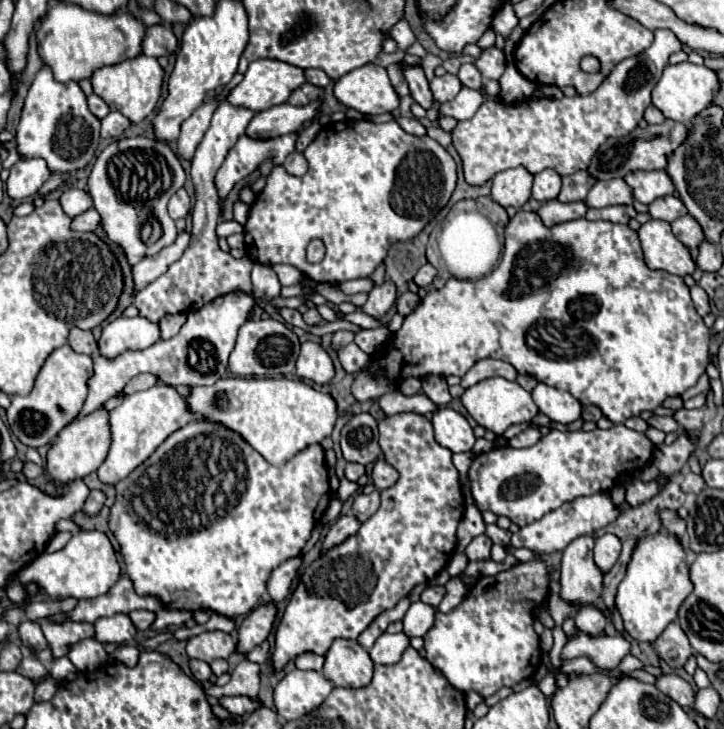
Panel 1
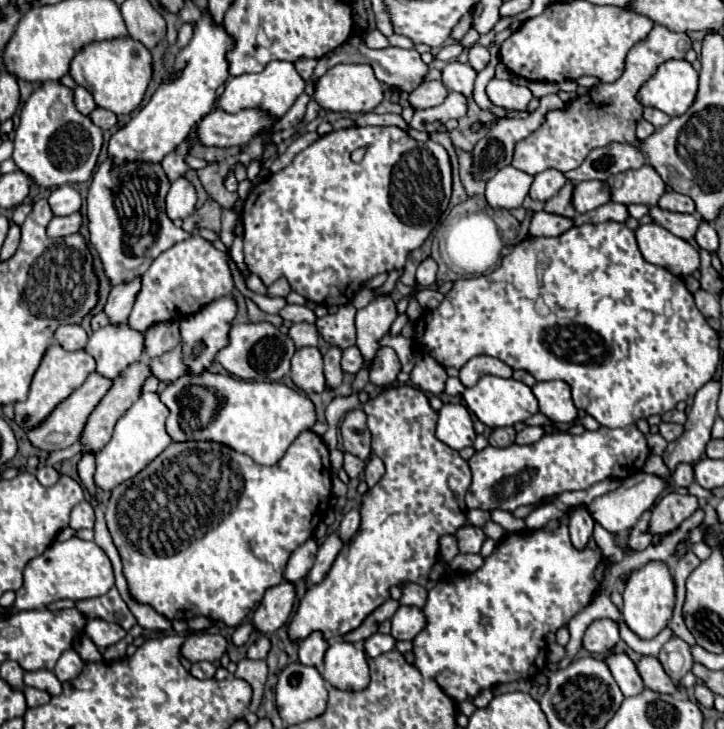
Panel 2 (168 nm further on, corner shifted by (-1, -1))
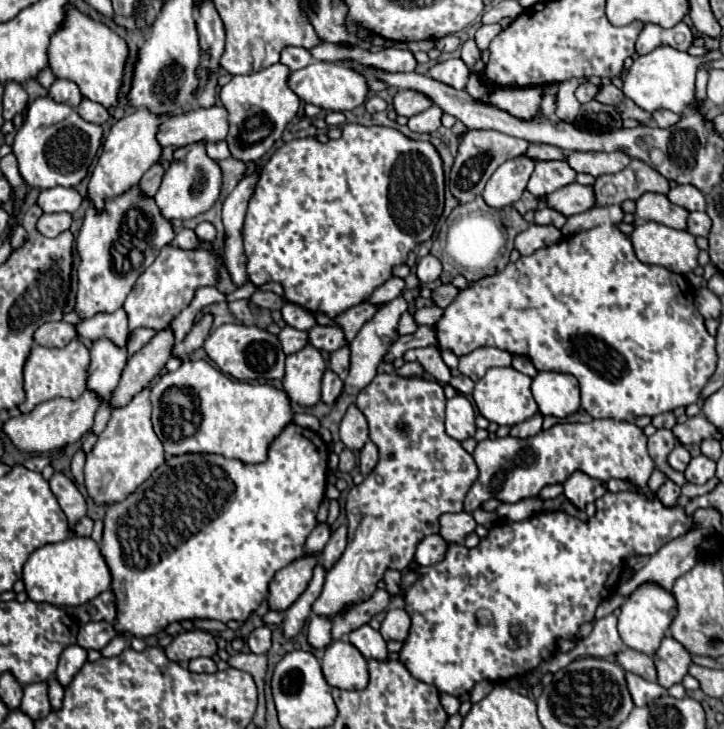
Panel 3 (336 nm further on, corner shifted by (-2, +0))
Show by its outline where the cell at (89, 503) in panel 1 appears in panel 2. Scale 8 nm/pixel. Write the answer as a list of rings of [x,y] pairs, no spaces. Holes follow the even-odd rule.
[[[82,500],[72,508],[70,528],[94,528],[94,506],[88,500]]]

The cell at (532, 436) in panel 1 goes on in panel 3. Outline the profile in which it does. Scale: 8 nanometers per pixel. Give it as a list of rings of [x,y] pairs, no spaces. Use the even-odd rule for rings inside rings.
[[[537,413],[537,415],[513,425],[509,435],[511,437],[519,437],[519,439],[529,439],[529,437],[533,437],[533,435],[537,435],[541,431],[541,421],[543,421],[543,415]]]

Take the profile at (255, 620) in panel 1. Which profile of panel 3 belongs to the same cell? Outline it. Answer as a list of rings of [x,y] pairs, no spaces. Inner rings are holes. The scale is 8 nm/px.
[[[305,553],[301,559],[295,559],[293,563],[283,567],[281,571],[277,571],[277,575],[273,577],[273,581],[269,585],[271,609],[285,611],[305,591],[317,563],[319,563],[317,555]]]

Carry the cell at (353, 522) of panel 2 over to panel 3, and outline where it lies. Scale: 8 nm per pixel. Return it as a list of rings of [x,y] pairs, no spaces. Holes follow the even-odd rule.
[[[341,525],[337,531],[333,531],[329,543],[325,545],[321,557],[321,565],[325,571],[329,571],[333,567],[333,563],[337,563],[337,559],[341,557],[341,553],[345,551],[345,545],[347,545],[347,525]]]

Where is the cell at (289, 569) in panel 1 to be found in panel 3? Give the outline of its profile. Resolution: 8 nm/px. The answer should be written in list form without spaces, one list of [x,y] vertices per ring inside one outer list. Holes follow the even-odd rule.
[[[319,523],[311,535],[307,537],[307,543],[305,543],[305,553],[321,553],[325,543],[329,541],[329,535],[331,535],[331,527],[327,523]]]

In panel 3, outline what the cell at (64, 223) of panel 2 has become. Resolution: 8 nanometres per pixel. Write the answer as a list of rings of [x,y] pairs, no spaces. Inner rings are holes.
[[[51,213],[51,215],[41,215],[37,221],[37,229],[45,237],[57,237],[59,233],[67,231],[71,225],[71,215],[69,213]]]

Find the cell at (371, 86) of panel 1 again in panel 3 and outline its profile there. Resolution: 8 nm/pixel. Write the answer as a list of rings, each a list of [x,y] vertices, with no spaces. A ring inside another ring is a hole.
[[[313,61],[309,63],[309,67],[297,69],[289,73],[289,89],[305,103],[313,103],[321,109],[327,111],[349,111],[355,109],[359,105],[365,103],[369,87],[367,87],[367,79],[363,75],[359,75],[357,71],[353,71],[351,67],[343,65],[343,63],[325,63],[325,61]]]

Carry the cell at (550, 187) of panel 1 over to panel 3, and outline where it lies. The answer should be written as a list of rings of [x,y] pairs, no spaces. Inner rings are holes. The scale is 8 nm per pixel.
[[[545,161],[545,163],[537,163],[535,171],[529,179],[527,189],[539,197],[545,193],[553,193],[569,183],[573,183],[577,177],[577,173],[569,167],[567,161]]]

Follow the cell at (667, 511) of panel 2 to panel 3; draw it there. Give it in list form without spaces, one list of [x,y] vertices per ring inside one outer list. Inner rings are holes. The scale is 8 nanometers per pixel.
[[[667,479],[659,489],[657,489],[657,497],[663,505],[675,505],[679,501],[679,495],[681,495],[681,489],[677,483],[673,483],[671,479]]]

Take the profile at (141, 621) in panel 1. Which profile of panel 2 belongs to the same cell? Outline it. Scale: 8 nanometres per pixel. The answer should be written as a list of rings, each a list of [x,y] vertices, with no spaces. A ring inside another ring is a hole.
[[[110,588],[104,596],[90,598],[90,600],[80,600],[76,602],[76,608],[86,616],[86,618],[102,618],[108,622],[120,624],[124,630],[130,630],[136,626],[136,618],[126,606],[126,602],[120,598],[117,588]]]

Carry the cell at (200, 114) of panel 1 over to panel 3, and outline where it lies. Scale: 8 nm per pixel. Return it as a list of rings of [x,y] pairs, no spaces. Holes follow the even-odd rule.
[[[153,165],[139,181],[139,189],[143,195],[149,195],[153,197],[161,185],[161,179],[163,179],[163,167],[161,165]]]

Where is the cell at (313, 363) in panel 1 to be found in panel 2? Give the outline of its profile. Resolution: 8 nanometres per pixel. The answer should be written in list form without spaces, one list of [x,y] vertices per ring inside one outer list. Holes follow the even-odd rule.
[[[300,348],[292,358],[290,370],[292,382],[306,394],[322,392],[326,388],[324,380],[324,362],[318,348]]]

